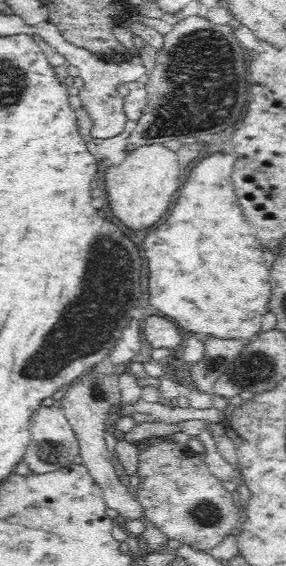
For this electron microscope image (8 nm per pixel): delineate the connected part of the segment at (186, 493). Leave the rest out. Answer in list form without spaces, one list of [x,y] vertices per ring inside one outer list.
[[[151,440],[139,453],[141,483],[135,495],[146,517],[168,539],[191,545],[194,549],[213,549],[228,531],[236,526],[241,509],[233,502],[231,492],[205,467],[197,453],[187,447],[167,441]]]

